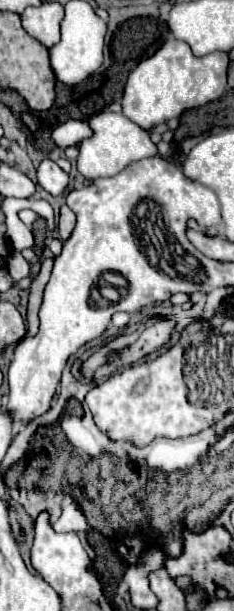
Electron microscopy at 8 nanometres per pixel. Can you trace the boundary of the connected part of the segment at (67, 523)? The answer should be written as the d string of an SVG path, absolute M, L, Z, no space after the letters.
M66 497L64 505L62 505L62 515L60 519L54 523L54 527L58 531L86 531L88 521L80 509L80 503L68 503L68 501L76 501L74 497Z

